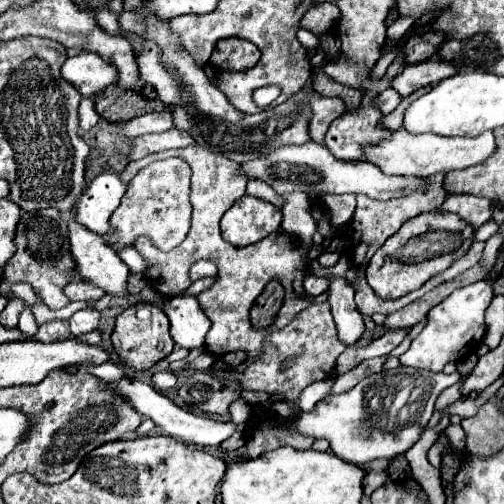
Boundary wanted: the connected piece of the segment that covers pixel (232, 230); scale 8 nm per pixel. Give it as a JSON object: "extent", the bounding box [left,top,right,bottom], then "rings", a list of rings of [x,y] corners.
{"extent":[222,196,282,246],"rings":[[[242,196],[222,216],[222,238],[234,246],[250,246],[268,234],[280,230],[282,212],[260,198]]]}

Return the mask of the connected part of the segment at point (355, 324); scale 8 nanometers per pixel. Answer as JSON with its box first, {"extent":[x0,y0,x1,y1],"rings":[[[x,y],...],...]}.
{"extent":[328,276,364,346],"rings":[[[332,276],[330,280],[332,280],[332,284],[330,284],[330,290],[328,290],[328,294],[330,294],[328,304],[332,308],[332,316],[334,316],[334,322],[336,322],[338,338],[340,338],[342,344],[352,346],[364,334],[364,318],[356,310],[354,288],[342,278]]]}

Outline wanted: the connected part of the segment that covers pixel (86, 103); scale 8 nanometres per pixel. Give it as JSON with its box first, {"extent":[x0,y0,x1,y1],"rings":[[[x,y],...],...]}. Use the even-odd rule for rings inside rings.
{"extent":[78,98,100,132],"rings":[[[82,98],[80,108],[78,108],[78,120],[80,120],[80,130],[82,132],[88,132],[100,120],[100,116],[94,110],[94,100],[92,98]]]}

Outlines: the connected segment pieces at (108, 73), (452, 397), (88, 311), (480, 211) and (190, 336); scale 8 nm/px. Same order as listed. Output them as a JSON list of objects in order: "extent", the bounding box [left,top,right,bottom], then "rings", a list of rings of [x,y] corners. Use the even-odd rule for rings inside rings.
[{"extent":[60,52,116,96],"rings":[[[80,52],[68,58],[60,70],[82,96],[94,96],[102,88],[116,84],[116,68],[104,62],[98,54]]]},{"extent":[436,386,462,410],"rings":[[[450,386],[450,388],[448,388],[448,390],[444,390],[444,392],[440,394],[440,398],[436,400],[436,410],[446,408],[448,404],[456,402],[460,396],[462,396],[462,394],[460,394],[460,386]]]},{"extent":[70,308,100,336],"rings":[[[82,308],[82,310],[72,314],[72,318],[70,318],[70,332],[74,336],[84,334],[84,332],[92,332],[92,330],[96,330],[98,320],[100,320],[100,312],[96,308]]]},{"extent":[438,194,494,228],"rings":[[[450,194],[438,210],[454,212],[462,220],[472,222],[472,226],[478,228],[492,218],[492,208],[494,206],[488,198],[480,198],[480,196],[472,196],[472,194]]]},{"extent":[162,296,210,350],"rings":[[[196,296],[168,298],[162,310],[170,320],[170,336],[176,346],[188,350],[204,346],[204,336],[210,330],[210,322]]]}]

